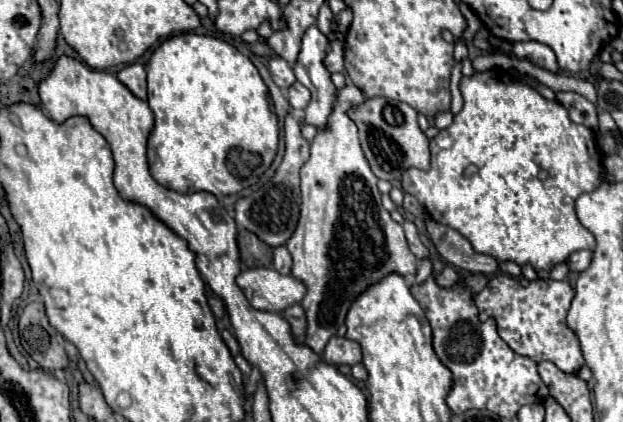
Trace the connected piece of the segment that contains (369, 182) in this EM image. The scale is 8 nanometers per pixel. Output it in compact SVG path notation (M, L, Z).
M345 84L337 90L331 120L327 122L327 128L323 132L315 134L311 142L311 158L301 168L301 212L293 236L287 240L287 250L293 258L291 276L301 280L307 288L307 294L301 300L307 316L307 332L301 344L309 346L315 354L323 354L325 344L345 322L345 314L359 292L391 272L399 272L405 276L415 274L417 270L417 258L409 250L403 226L395 222L381 204L377 176L371 172L359 144L359 128L355 128L355 122L347 116L351 108L359 108L359 104L363 104L365 100L367 96L357 84Z

